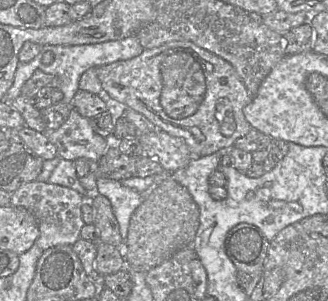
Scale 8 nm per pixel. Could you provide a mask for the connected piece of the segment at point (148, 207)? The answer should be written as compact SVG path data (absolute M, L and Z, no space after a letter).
M167 178L133 213L123 253L127 268L148 272L177 251L193 246L200 225L200 210L187 190L173 178Z

